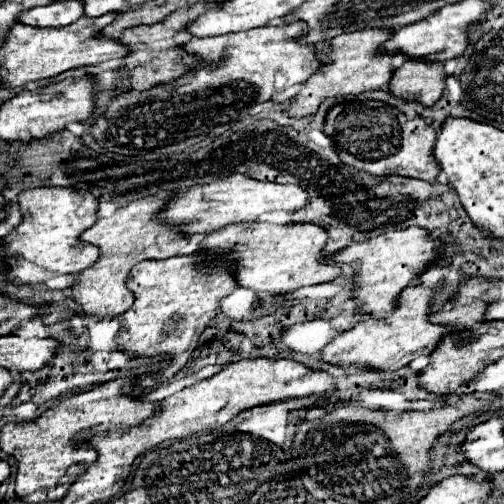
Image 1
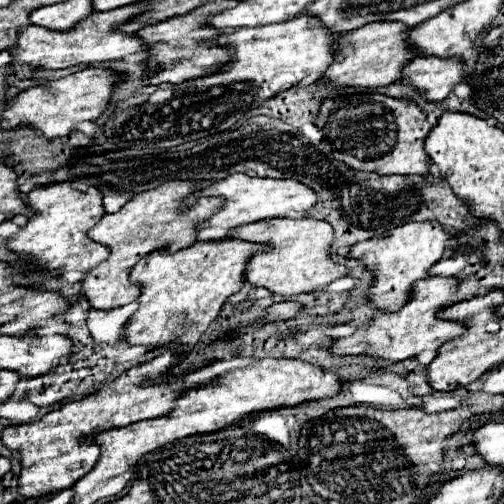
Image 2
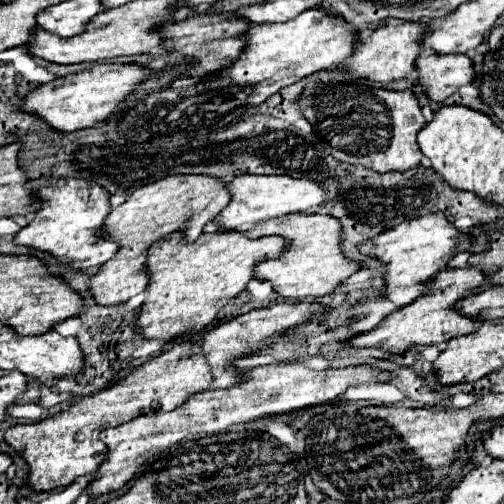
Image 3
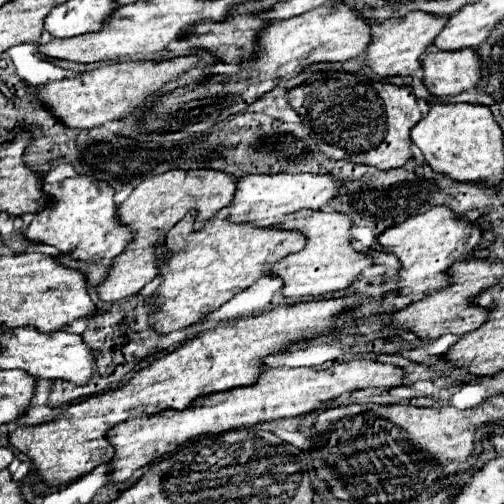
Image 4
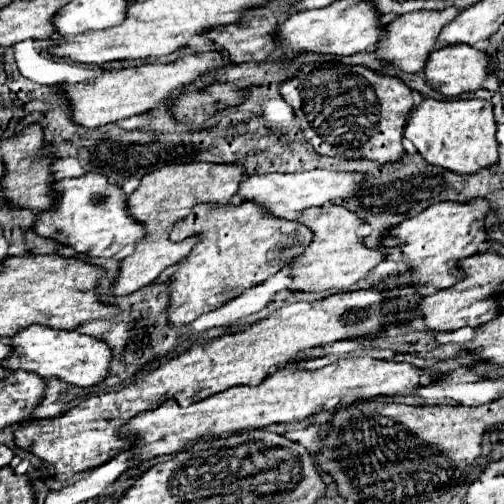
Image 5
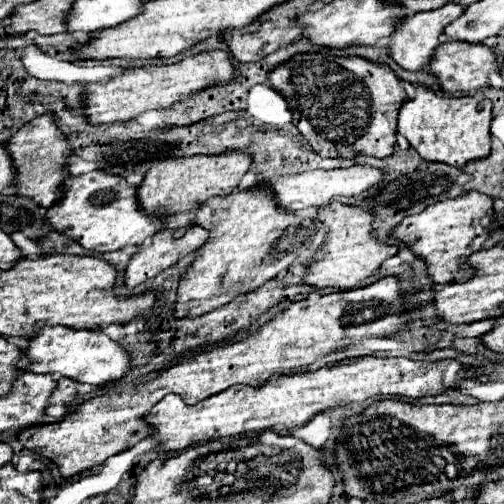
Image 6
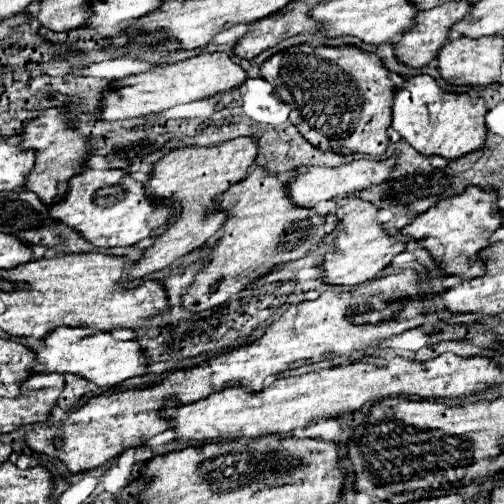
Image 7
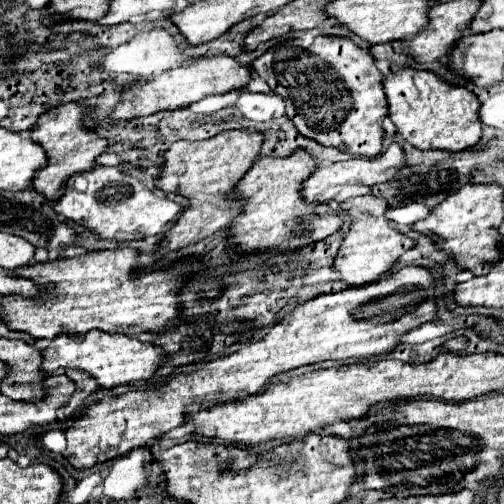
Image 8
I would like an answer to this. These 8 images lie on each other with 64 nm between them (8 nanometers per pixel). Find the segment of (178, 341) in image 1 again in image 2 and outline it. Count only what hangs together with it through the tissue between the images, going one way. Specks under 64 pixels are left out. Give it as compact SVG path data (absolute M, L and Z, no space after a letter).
M216 240L216 242L196 242L194 246L180 250L180 252L174 252L174 254L172 252L154 252L152 256L142 258L130 272L130 280L140 286L140 296L138 296L138 310L128 318L128 322L124 326L126 342L132 344L132 346L146 346L148 350L154 350L154 348L160 348L160 346L176 346L176 348L190 348L192 350L196 346L196 342L200 340L200 336L210 326L210 322L218 316L218 312L226 304L226 300L244 286L244 260L248 260L248 256L252 256L252 244L244 244L242 240Z

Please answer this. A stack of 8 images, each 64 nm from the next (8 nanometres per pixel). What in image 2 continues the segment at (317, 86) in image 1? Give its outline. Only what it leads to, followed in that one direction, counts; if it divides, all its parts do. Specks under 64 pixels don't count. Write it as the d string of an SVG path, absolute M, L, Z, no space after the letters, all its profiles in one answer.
M372 22L336 36L334 60L318 82L328 82L336 88L378 88L398 82L404 62L408 62L410 56L410 48L404 44L404 32L408 32L408 28L400 22Z

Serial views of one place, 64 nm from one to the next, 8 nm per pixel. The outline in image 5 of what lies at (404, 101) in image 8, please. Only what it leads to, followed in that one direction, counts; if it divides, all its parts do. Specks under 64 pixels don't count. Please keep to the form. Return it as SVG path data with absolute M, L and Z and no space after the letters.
M424 98L408 118L404 136L418 148L420 156L432 164L456 174L476 174L482 168L498 164L496 120L488 100L432 100Z

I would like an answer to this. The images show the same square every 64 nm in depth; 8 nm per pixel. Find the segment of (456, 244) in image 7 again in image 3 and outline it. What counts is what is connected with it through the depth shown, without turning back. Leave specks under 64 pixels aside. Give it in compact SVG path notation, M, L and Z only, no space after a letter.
M436 214L436 216L422 216L420 220L404 222L360 244L358 250L364 252L366 256L380 260L386 266L384 288L380 294L390 298L396 308L402 308L410 304L420 294L420 288L424 288L424 284L428 284L428 280L432 280L432 276L440 272L442 264L446 264L452 258L458 236L460 232L452 224L448 224L444 216Z

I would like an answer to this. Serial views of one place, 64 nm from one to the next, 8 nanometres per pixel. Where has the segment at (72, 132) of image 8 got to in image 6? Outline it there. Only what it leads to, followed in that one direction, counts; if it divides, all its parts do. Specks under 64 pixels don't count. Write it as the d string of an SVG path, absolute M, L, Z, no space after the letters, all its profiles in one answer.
M48 116L34 118L8 140L6 150L12 158L12 164L16 166L14 186L18 188L18 196L30 198L34 204L40 204L42 208L50 208L60 196L60 184L64 182L64 178L68 178L66 158L70 156L68 140L64 142L64 136L60 136L56 124L52 124Z

